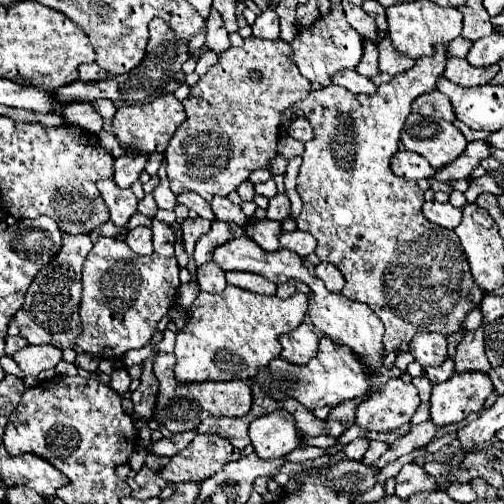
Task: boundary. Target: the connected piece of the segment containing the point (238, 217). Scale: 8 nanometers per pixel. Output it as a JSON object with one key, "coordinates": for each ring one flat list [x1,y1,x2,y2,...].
{"coordinates":[[214,196,210,200,210,206,212,206,212,212,216,216,216,220,230,220,230,222,236,222,238,226,246,226,248,218,246,214,240,210,240,206,232,204,228,198,224,196]]}

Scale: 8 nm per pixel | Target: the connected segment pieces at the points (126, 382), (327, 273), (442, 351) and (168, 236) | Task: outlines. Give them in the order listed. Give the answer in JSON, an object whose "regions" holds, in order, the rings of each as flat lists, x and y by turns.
{"regions":[[[118,368,118,370,112,374,112,382,110,382,112,390,116,390,116,392,120,392,120,394,126,394,128,388,130,388,130,384,132,384,132,378,130,378,130,374,128,374,126,368]],[[320,262,316,266,316,276,326,284,326,288,330,292,342,292,342,288,344,288,344,276,340,274,340,270,334,264]],[[418,332,410,342,410,352,420,366,436,366,446,360,446,338,436,332]],[[152,218,152,232,154,232,154,252,160,256,174,256,174,232,168,224]]]}

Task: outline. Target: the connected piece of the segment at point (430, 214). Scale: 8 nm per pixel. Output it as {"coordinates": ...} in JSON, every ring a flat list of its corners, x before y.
{"coordinates":[[436,200,424,202,422,212,424,212,424,216,426,216,432,224,438,224,438,226,450,228,450,230,454,230,454,228,460,224,460,220,462,220,460,208,454,208,450,202,448,202,448,204,440,204,440,202,436,202]]}

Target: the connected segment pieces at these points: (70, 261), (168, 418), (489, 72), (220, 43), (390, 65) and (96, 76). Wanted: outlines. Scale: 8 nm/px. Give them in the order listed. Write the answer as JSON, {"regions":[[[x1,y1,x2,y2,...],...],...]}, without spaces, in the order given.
{"regions":[[[64,234,62,248,42,272,30,284,24,306,14,314,8,326,10,336,18,336,18,332,30,344,54,344,58,348,74,348,76,338,80,334,80,292,82,292,82,264,88,252,92,250,92,240,88,234]],[[158,352,154,356,154,374,160,382,160,394,156,404,154,420,158,420,162,426,166,426,170,432,186,432,194,430,198,422,210,416,226,416,226,418,240,418,246,416,252,408,252,390,242,380,230,380,230,382,202,382,202,384,178,384,174,374,176,356,168,352]],[[450,58,444,70,444,76,448,80,460,86,466,86,466,88,488,84,496,74,498,74,498,64,492,64,486,68,474,68,468,64,466,58]],[[216,8,210,10,210,16,206,20,206,46,218,54,230,48,230,40,228,40,228,32,224,28,224,20]],[[384,36,380,42,378,42,378,54,380,54,380,60,378,60,378,66,380,66,380,72,388,72,390,76,398,74,398,72,404,72,408,68,414,66,414,60,400,54,388,36]],[[94,62,94,64,82,64,82,68,78,68,80,72,80,80,82,82,94,82,94,80,104,80,106,72]]]}

